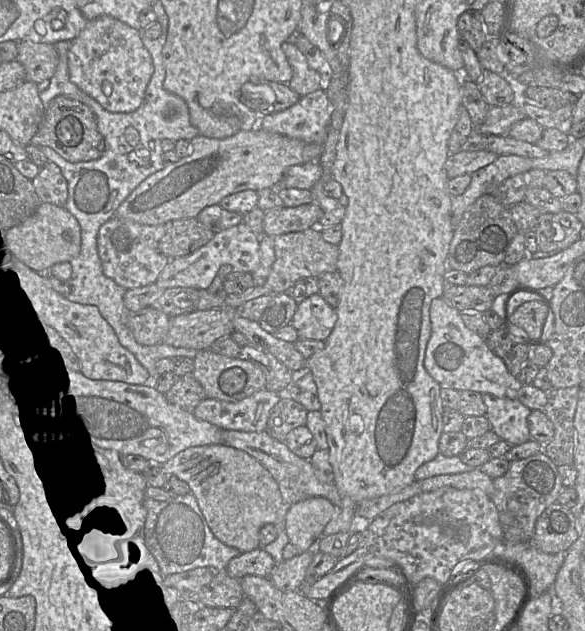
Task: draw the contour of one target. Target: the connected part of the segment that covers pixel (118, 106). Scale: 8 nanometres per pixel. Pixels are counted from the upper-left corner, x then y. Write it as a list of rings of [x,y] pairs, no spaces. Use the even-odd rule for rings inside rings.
[[[99,16],[89,21],[70,42],[67,57],[70,81],[105,110],[130,113],[142,104],[146,87],[153,74],[153,62],[142,42],[141,31],[111,16]],[[104,81],[111,84],[112,93],[109,96],[102,92]]]

